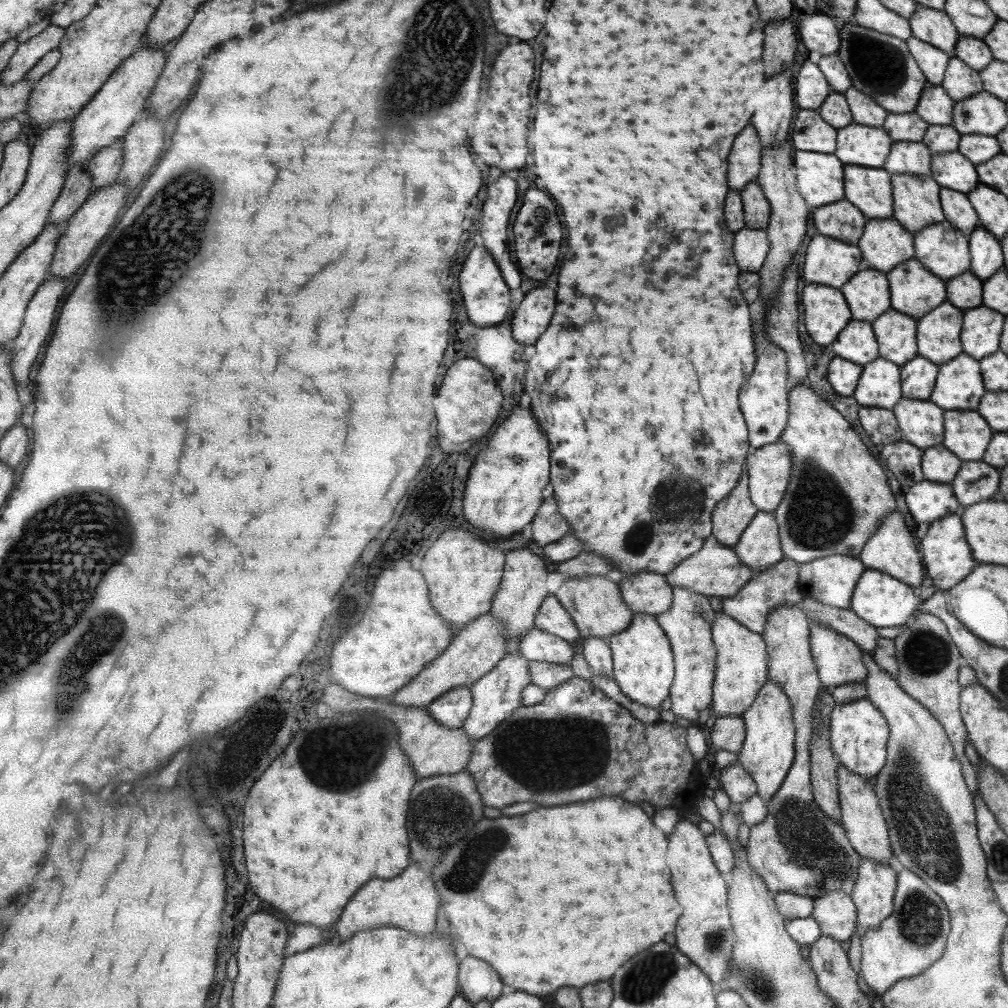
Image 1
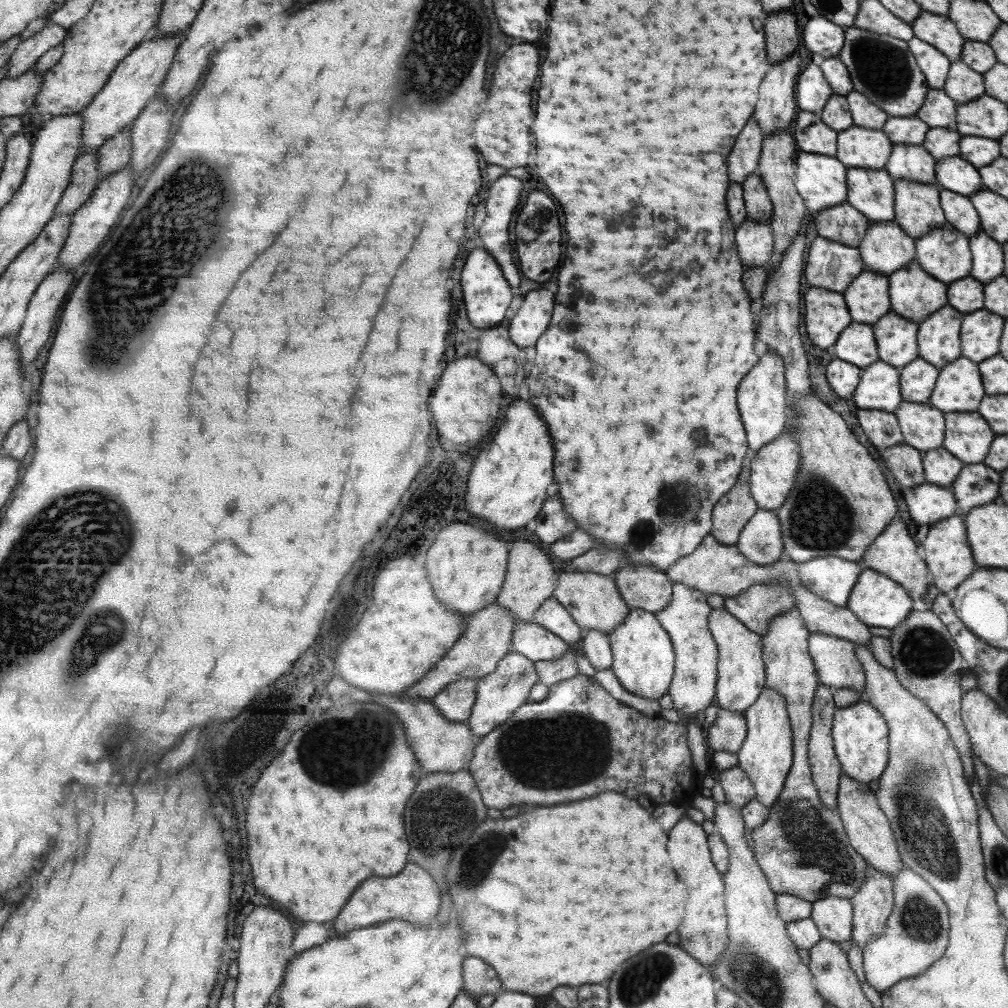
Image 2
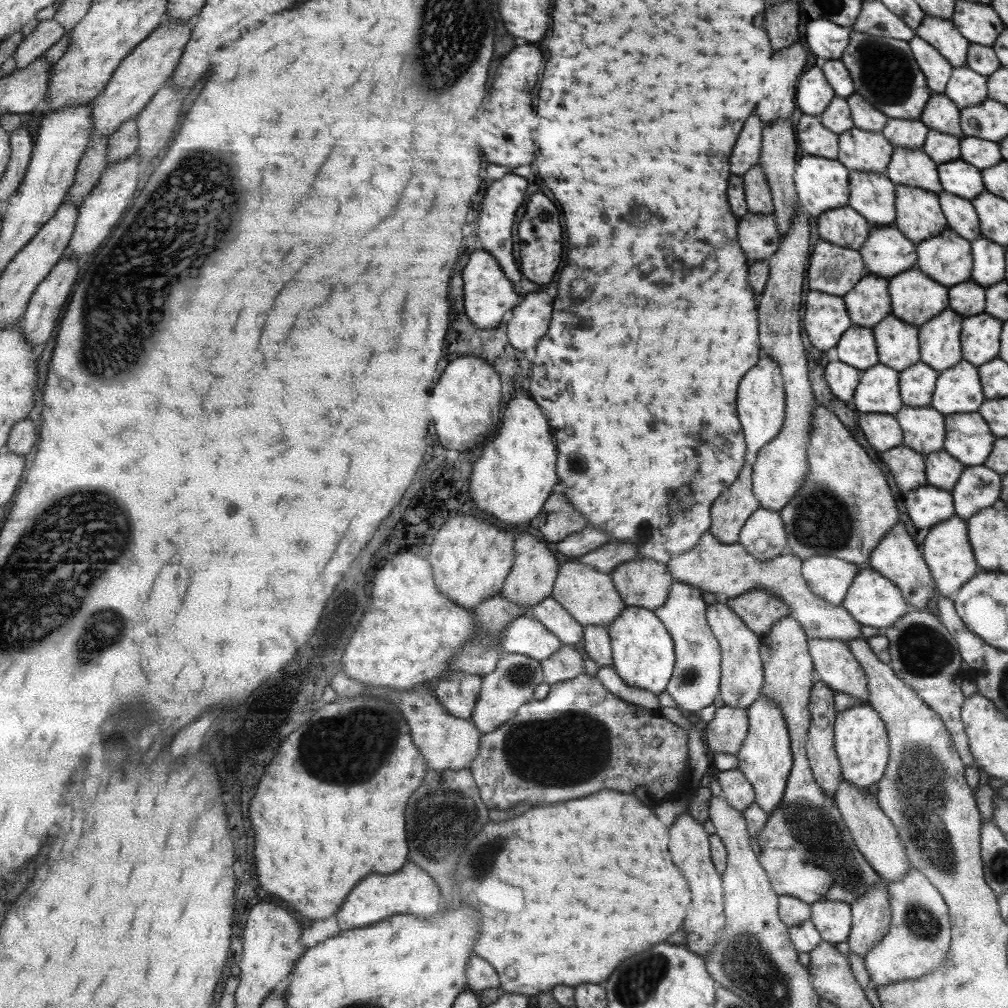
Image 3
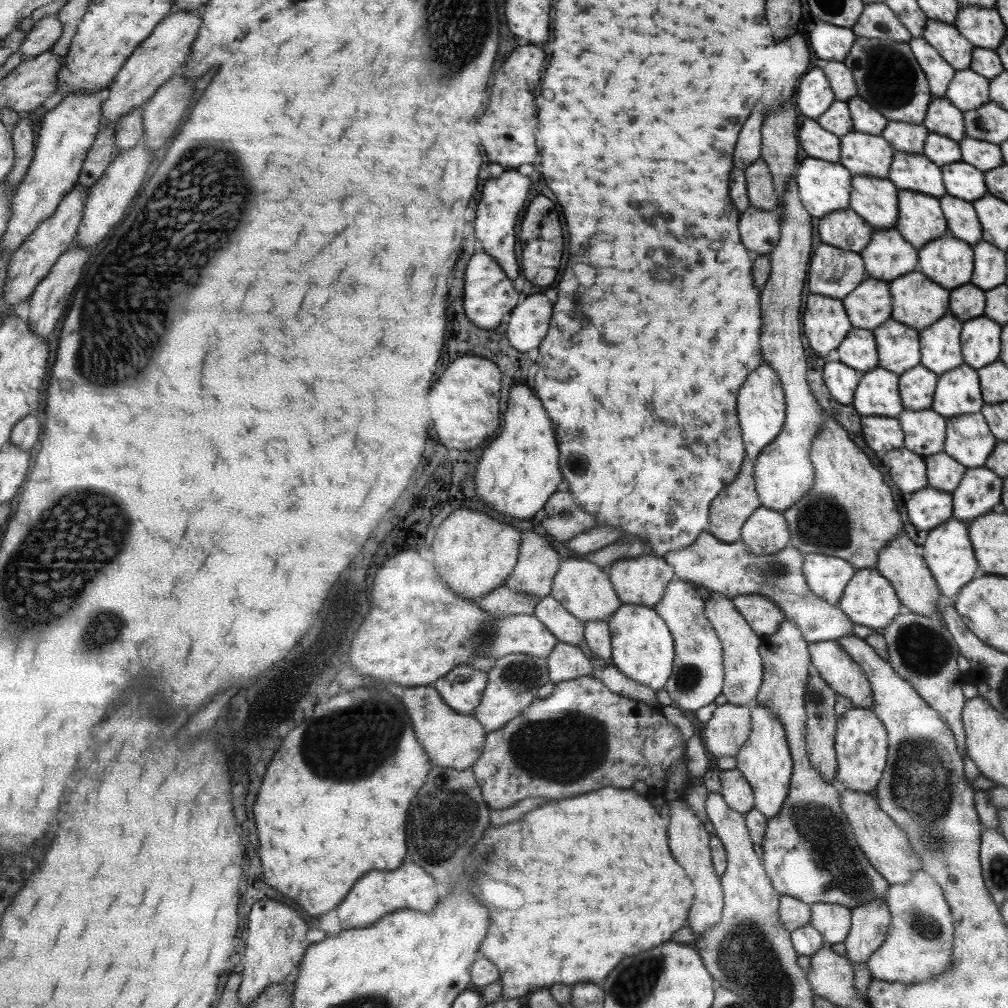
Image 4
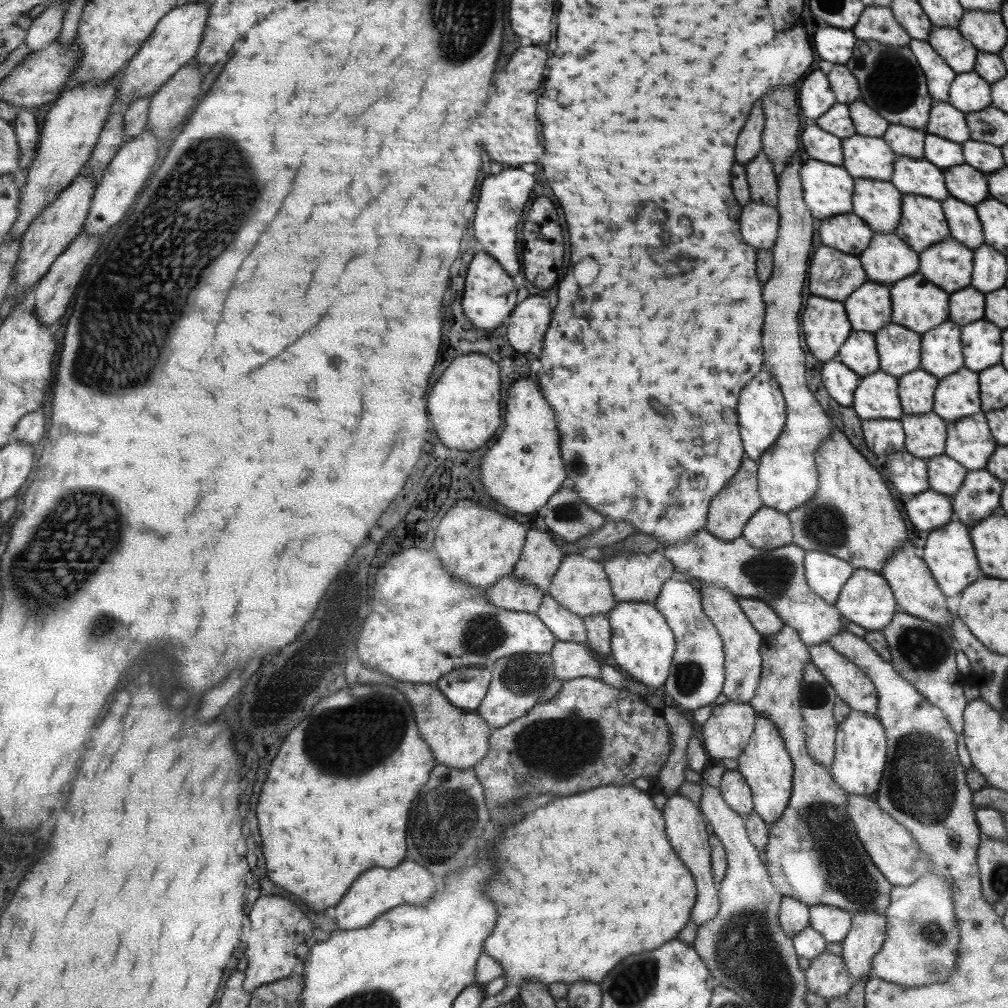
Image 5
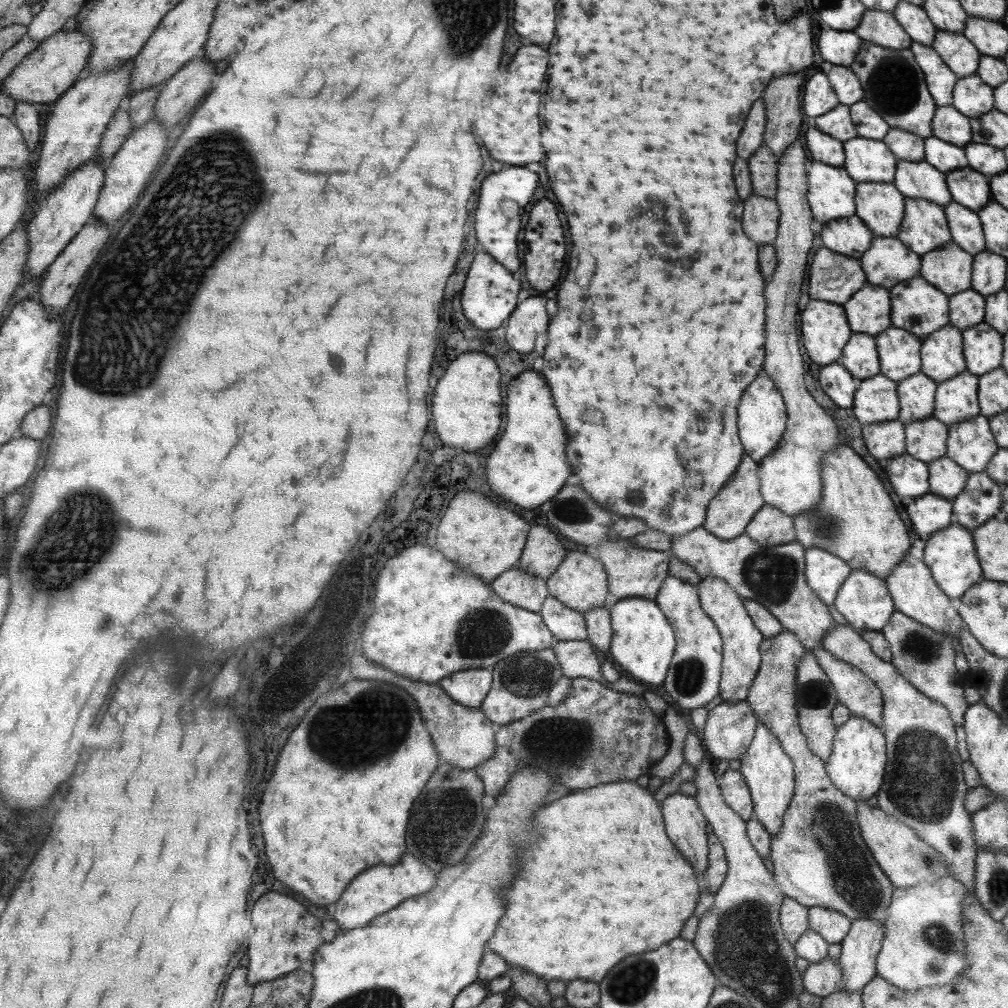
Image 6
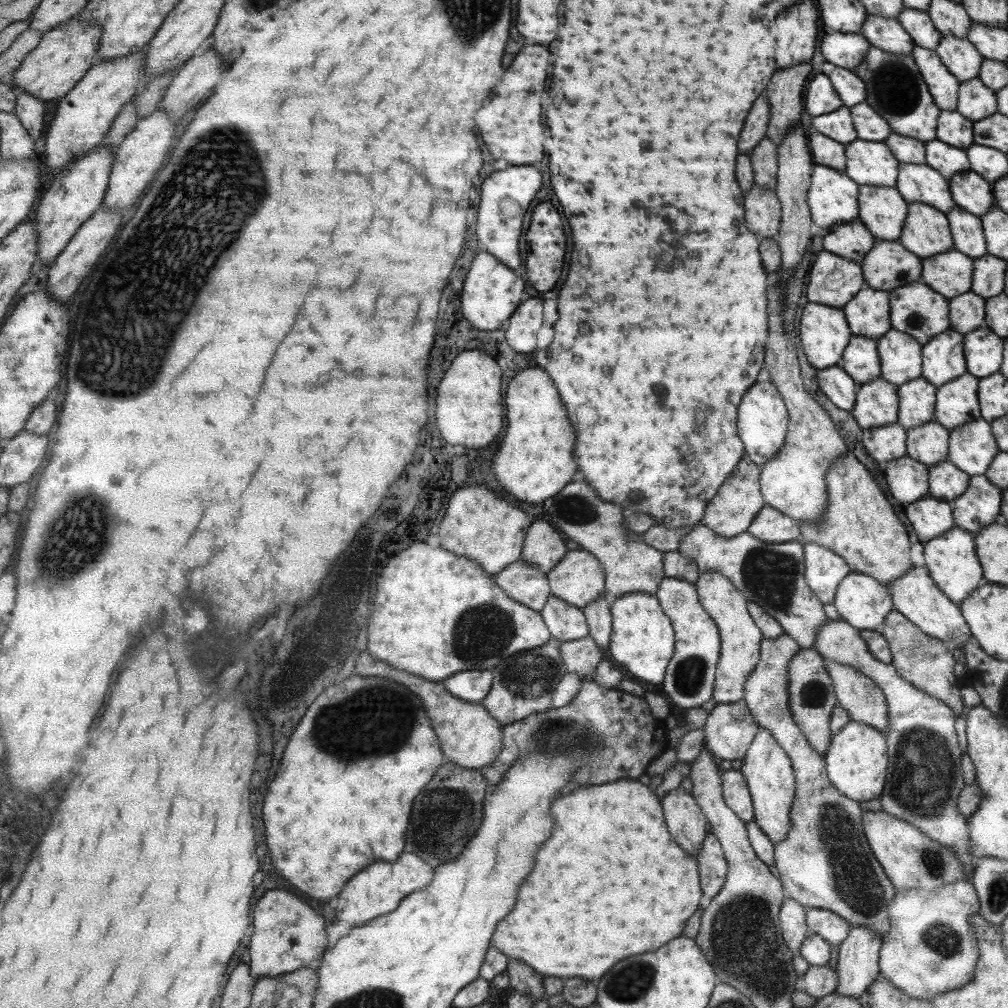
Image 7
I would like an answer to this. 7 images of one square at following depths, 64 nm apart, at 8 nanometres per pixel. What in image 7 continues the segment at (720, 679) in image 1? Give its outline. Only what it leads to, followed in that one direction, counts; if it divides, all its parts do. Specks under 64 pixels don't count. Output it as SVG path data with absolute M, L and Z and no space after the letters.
M722 572L700 573L696 580L699 587L699 597L708 614L719 627L722 636L722 656L716 673L714 700L716 704L735 703L746 696L746 682L762 656L762 644L765 639L760 628L754 623L748 610L748 599L735 587L731 579Z

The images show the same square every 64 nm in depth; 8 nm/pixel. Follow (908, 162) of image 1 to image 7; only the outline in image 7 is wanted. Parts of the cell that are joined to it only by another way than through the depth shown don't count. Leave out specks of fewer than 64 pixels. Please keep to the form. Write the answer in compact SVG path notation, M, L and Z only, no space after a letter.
M900 163L899 182L895 187L909 204L923 202L944 214L956 208L949 180L927 163Z

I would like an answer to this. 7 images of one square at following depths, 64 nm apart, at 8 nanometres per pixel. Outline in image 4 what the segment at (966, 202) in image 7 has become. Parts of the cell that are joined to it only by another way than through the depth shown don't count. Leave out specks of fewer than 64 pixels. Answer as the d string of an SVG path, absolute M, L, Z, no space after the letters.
M952 163L942 167L947 194L966 202L987 196L986 174L971 163Z

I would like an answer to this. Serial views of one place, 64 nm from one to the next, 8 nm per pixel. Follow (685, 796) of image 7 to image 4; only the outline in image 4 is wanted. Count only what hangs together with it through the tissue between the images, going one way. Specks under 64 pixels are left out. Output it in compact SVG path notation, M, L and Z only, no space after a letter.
M678 798L668 802L668 809L668 822L672 822L672 826L668 825L668 834L672 834L672 850L676 850L680 866L684 866L684 870L692 874L692 882L696 882L696 906L692 906L692 922L688 922L688 926L692 926L696 938L700 938L708 929L718 925L723 916L723 886L720 886L720 876L715 873L714 860L711 858L711 838L704 830L704 824L694 816L684 799Z

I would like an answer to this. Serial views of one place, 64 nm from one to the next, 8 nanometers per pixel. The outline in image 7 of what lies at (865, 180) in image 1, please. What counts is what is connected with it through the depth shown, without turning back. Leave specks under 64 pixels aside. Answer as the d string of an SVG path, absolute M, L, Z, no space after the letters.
M860 185L859 218L876 240L898 241L903 236L910 204L896 187Z

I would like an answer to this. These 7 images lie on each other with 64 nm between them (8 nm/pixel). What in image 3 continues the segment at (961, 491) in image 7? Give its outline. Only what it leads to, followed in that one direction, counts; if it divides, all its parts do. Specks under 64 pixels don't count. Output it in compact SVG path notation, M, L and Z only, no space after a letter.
M946 449L926 455L927 484L952 492L966 466Z

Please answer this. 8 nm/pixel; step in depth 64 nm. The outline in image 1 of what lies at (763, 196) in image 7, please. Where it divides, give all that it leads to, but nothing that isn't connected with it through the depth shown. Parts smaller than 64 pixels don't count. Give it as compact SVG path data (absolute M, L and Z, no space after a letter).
M744 226L735 232L735 258L742 272L759 272L771 250L767 230Z

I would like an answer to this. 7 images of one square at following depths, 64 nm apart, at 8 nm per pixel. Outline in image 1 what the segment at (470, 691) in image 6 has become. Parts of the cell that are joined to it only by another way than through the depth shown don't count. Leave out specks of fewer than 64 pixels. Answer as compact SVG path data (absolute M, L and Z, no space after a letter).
M458 686L427 706L431 714L447 728L461 728L470 714L473 696L469 686Z

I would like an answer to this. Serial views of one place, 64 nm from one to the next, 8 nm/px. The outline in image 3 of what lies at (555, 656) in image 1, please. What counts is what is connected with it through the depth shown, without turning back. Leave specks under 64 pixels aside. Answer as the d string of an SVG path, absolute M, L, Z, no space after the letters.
M524 614L508 624L498 645L502 655L528 655L541 661L558 653L564 644L538 619Z

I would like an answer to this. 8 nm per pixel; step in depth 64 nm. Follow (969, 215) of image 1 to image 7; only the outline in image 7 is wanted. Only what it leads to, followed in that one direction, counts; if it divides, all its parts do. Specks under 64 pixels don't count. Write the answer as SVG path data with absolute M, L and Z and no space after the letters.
M956 205L956 208L950 209L947 218L950 220L956 250L963 251L973 259L988 253L986 232L979 215L970 214Z

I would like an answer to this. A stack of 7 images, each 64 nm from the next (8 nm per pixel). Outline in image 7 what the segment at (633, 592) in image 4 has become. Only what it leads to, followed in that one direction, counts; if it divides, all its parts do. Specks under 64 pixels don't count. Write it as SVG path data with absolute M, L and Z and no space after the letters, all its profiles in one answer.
M584 480L570 482L549 504L552 508L548 512L548 521L603 564L608 604L616 602L624 594L646 592L655 595L658 592L665 577L664 552L648 544L642 533L627 530L624 508L615 506L614 503L602 502Z

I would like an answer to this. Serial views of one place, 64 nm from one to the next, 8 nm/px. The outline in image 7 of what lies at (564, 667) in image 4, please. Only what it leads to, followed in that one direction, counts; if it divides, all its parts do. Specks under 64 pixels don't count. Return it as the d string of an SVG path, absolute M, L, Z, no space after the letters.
M589 636L579 640L560 643L567 672L590 674L600 664L604 654L600 652L600 644L596 644Z

